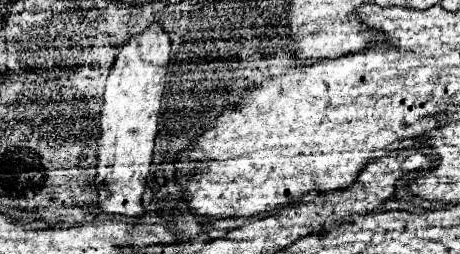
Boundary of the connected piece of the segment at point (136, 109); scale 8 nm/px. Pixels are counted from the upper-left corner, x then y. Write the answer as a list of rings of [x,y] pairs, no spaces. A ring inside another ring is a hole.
[[[152,23],[140,35],[128,37],[118,49],[118,57],[110,69],[104,89],[102,107],[102,133],[98,139],[98,205],[104,213],[142,215],[142,193],[146,187],[146,175],[152,163],[154,137],[158,133],[158,111],[164,95],[166,65],[170,61],[172,41],[160,23]]]

